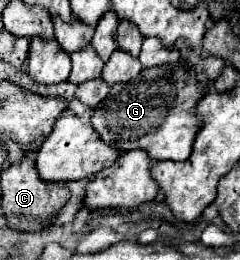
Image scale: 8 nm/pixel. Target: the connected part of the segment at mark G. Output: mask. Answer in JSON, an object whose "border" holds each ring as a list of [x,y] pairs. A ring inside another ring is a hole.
{"border":[[[154,66],[144,68],[138,78],[116,84],[92,114],[92,128],[104,144],[114,146],[120,154],[130,150],[146,150],[150,160],[186,160],[198,132],[198,120],[192,108],[202,98],[196,74],[190,66]]]}

